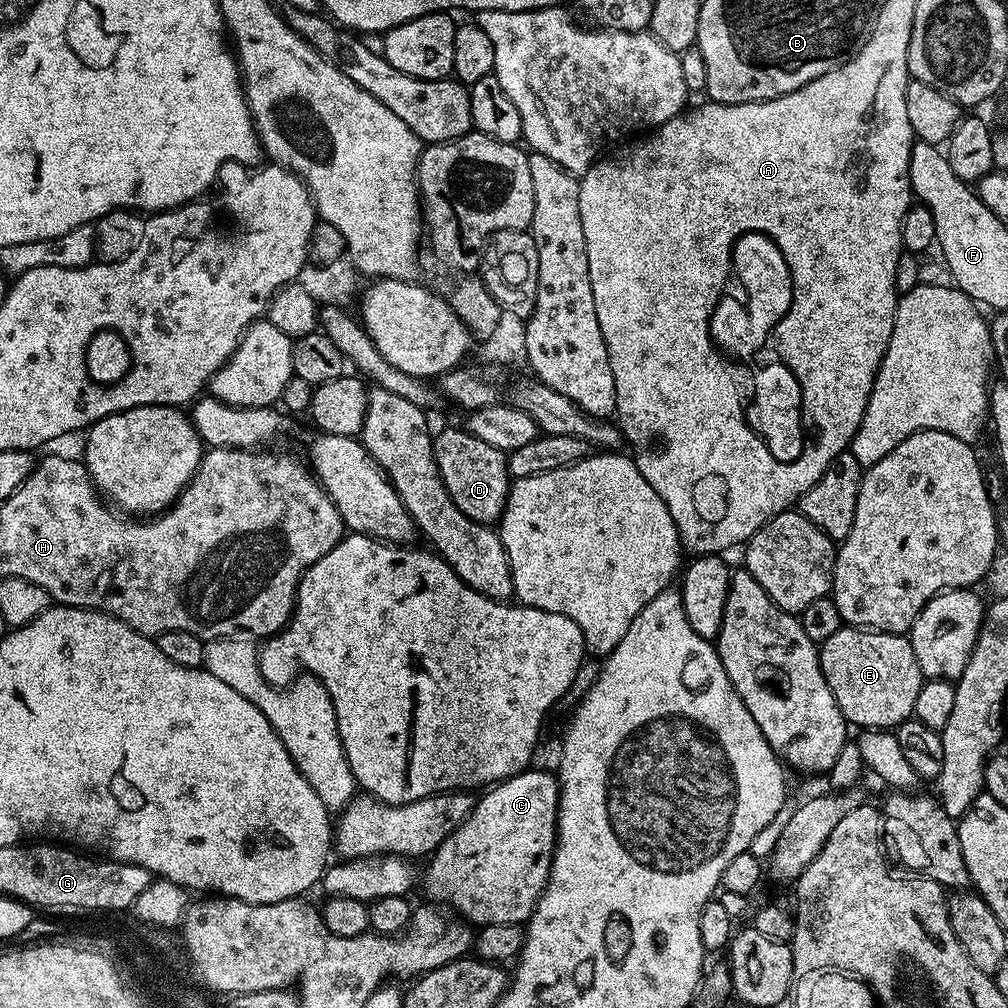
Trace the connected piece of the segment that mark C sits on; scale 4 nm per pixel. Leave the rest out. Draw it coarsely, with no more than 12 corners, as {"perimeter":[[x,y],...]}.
{"perimeter":[[500,781],[431,853],[422,888],[523,925],[548,884],[560,785]]}

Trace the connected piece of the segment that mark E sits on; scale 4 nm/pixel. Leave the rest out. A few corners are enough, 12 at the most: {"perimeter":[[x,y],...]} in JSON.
{"perimeter":[[842,626],[819,645],[845,721],[895,730],[926,683],[912,641]]}

